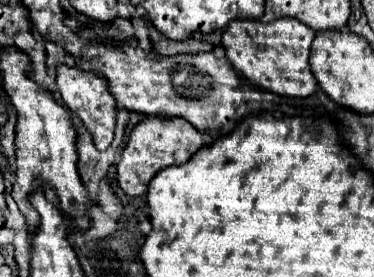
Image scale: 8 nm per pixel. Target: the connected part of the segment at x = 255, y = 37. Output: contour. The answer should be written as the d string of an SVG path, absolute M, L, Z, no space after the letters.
M278 18L270 24L262 24L260 20L232 20L222 34L222 46L226 50L228 62L252 86L280 96L306 98L318 90L316 78L312 76L308 64L314 36L316 32L312 32L312 28L288 18Z

